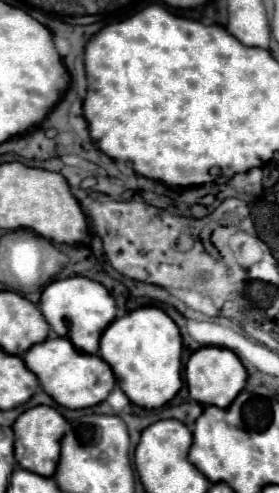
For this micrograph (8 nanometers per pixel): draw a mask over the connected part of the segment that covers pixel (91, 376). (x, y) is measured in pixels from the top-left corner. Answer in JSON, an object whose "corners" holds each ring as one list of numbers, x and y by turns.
{"corners":[[46,338,46,342,32,346,24,354,24,362,28,370,38,376,38,382,46,390,46,394,50,394,58,404,72,410,100,404,116,384,114,372,110,370,110,366,106,366,106,362,102,362,100,356,76,350,68,338]]}

